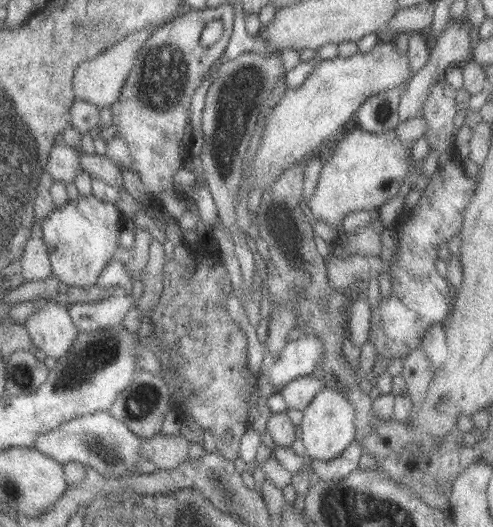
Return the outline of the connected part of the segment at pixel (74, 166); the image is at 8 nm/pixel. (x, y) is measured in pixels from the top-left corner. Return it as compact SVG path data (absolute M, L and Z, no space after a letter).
M65 144L50 147L43 170L54 182L71 182L80 171L79 154Z

